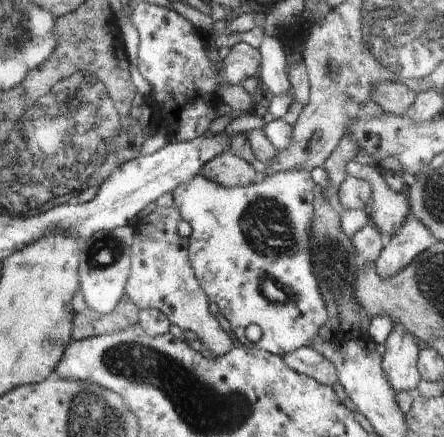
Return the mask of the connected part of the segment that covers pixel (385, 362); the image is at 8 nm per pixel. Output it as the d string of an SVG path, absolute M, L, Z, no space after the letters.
M400 324L394 326L384 343L386 352L381 356L383 374L396 392L411 393L421 380L417 370L417 356L424 345Z

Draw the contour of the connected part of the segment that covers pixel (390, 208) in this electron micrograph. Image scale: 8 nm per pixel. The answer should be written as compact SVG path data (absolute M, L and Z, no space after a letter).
M352 160L346 164L345 172L349 176L365 179L370 184L372 197L367 212L386 244L400 231L410 213L405 192L393 192L377 166L363 166Z

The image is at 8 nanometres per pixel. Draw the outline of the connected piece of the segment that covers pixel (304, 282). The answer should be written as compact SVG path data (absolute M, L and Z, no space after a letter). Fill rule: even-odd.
M298 168L296 170L268 174L258 183L245 187L225 187L204 178L202 175L196 175L196 178L190 184L178 186L174 190L174 194L172 194L174 200L173 206L178 209L181 218L186 220L192 228L192 234L188 238L188 254L196 280L198 280L200 286L208 295L209 302L214 302L218 306L222 316L230 322L230 328L236 334L236 338L248 348L262 349L263 351L283 357L284 354L296 352L300 348L311 347L314 336L318 334L318 330L326 324L329 318L321 292L318 290L318 282L316 282L316 278L312 273L312 260L310 260L309 242L310 235L312 234L310 228L314 224L312 220L314 220L314 193L316 189L318 187L316 182L312 180L312 176L310 176L310 170L300 170ZM250 324L255 324L262 331L261 338L257 342L250 341L246 338L245 331Z

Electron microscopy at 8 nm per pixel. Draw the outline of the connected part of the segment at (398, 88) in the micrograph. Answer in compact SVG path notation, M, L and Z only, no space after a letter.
M382 82L375 85L370 100L375 101L386 113L402 117L416 98L417 94L406 86Z

